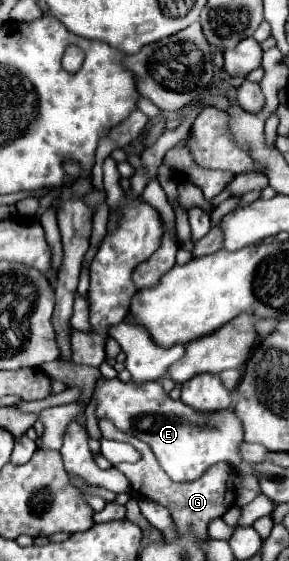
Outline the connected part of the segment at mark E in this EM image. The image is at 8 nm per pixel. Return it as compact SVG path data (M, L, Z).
M98 378L94 386L96 420L110 420L118 430L146 442L156 454L160 466L174 482L190 482L204 474L206 468L218 462L238 466L238 446L242 444L242 424L234 410L222 414L198 414L180 400L172 400L160 382L120 382L118 378Z

